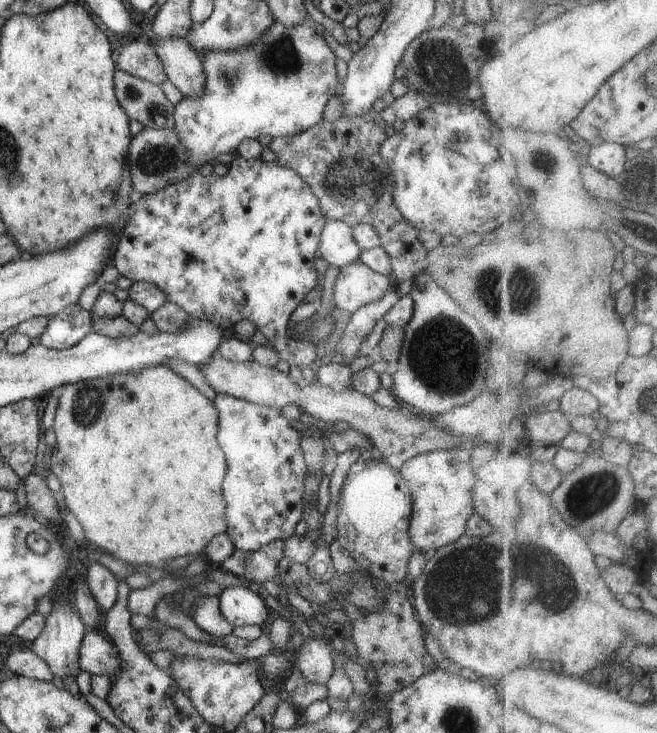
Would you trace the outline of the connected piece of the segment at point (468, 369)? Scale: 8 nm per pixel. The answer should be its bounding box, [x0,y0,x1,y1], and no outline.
[392,272,492,418]

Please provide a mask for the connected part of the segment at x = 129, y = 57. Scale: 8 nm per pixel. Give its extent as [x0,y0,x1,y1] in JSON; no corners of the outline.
[118,38,167,85]

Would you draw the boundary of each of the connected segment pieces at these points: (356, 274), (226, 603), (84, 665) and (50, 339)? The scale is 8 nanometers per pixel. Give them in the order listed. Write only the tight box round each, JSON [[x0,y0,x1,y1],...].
[[332,260,389,314],[218,586,268,626],[78,631,123,679],[40,303,93,349]]

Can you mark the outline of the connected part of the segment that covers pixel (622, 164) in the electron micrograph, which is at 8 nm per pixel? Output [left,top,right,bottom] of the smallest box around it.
[588,143,628,178]

